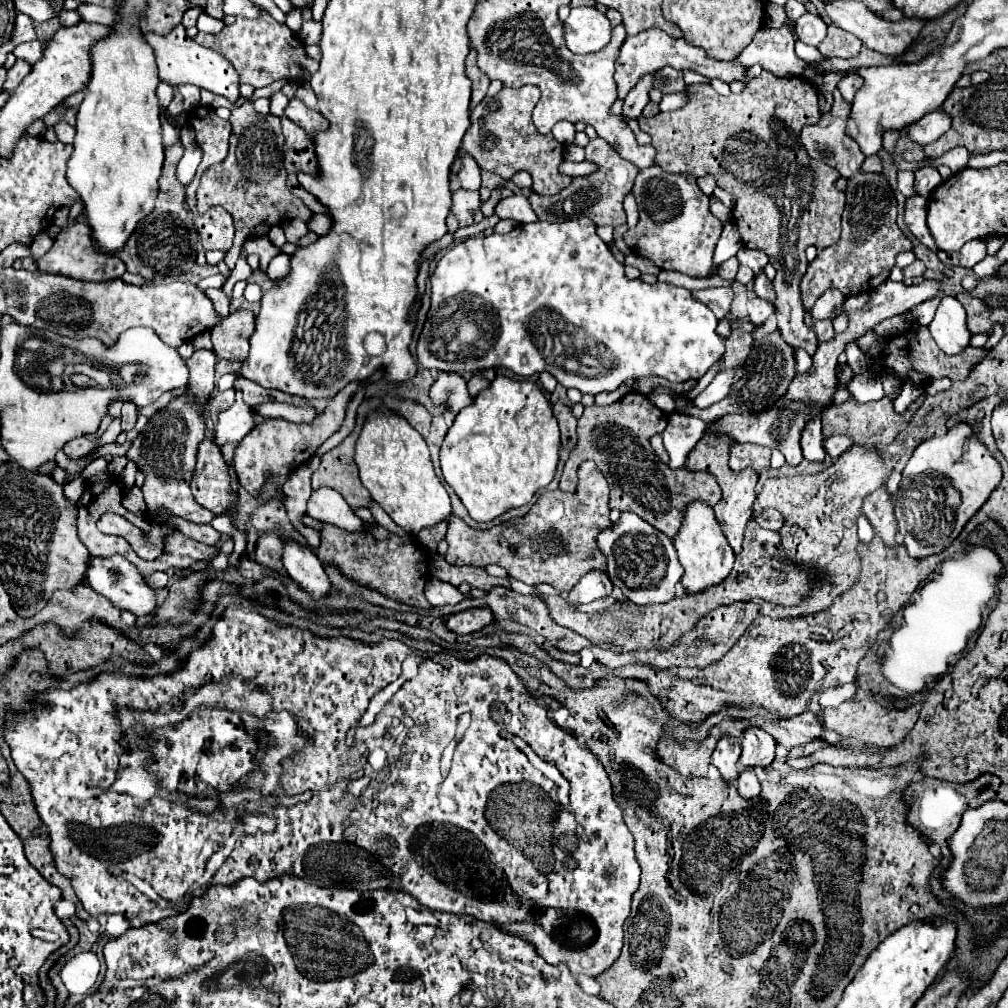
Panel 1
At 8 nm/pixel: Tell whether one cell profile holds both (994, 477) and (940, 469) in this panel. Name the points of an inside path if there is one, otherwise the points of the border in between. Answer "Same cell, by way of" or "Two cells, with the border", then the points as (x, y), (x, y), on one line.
Same cell, by way of (967, 471)

